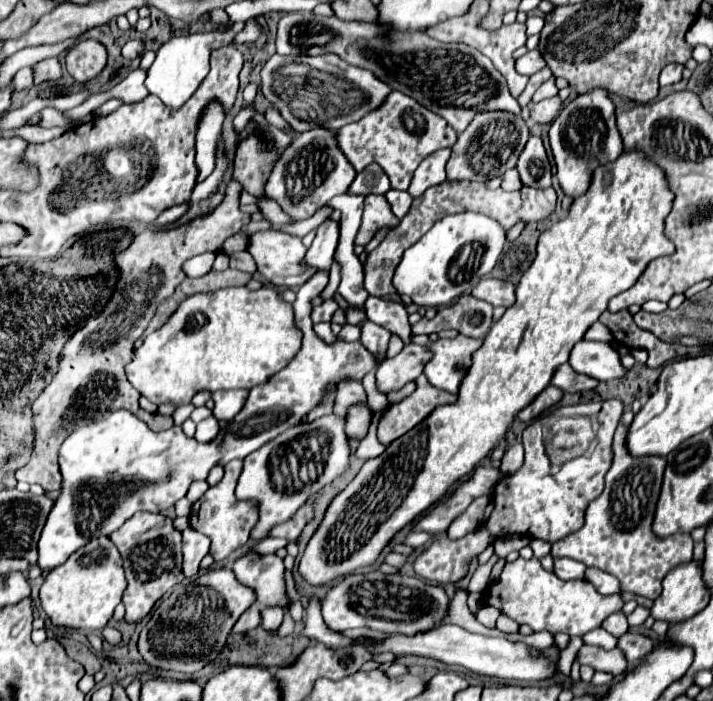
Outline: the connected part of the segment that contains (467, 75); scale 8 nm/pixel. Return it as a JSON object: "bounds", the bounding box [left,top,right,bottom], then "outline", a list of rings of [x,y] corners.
{"bounds":[276,12,522,132],"outline":[[[290,12],[280,18],[278,30],[276,30],[276,52],[278,54],[324,54],[334,52],[340,58],[344,58],[348,64],[370,70],[376,74],[382,82],[386,82],[392,90],[398,90],[402,94],[408,94],[434,114],[442,116],[456,132],[466,130],[466,126],[472,122],[474,114],[480,112],[494,112],[504,110],[510,114],[520,116],[522,108],[518,100],[510,94],[506,80],[498,70],[492,66],[490,58],[486,58],[482,52],[468,44],[446,44],[430,38],[428,34],[390,34],[386,38],[386,28],[372,24],[372,22],[346,22],[336,16],[316,16],[312,12]]]}

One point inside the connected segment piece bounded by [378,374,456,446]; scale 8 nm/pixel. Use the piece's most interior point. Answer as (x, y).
(400, 418)

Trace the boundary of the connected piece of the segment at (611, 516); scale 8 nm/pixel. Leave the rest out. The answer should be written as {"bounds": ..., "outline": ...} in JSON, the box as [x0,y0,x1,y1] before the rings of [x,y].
{"bounds":[552,424,692,600],"outline":[[[618,424],[614,434],[614,460],[606,474],[604,492],[590,502],[586,510],[586,524],[564,540],[552,544],[554,558],[572,558],[586,566],[600,568],[620,580],[620,588],[656,600],[662,592],[664,576],[680,564],[692,560],[690,534],[674,534],[658,538],[652,534],[652,518],[666,468],[664,458],[630,458],[626,454],[626,426]]]}

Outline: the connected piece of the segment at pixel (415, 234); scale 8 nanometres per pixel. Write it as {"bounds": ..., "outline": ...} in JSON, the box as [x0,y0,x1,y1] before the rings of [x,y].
{"bounds":[364,180,556,296],"outline":[[[446,180],[446,182],[438,184],[438,186],[432,186],[430,190],[424,192],[422,198],[414,198],[414,202],[410,206],[410,212],[400,220],[398,228],[390,230],[388,236],[382,240],[382,244],[368,254],[368,258],[364,262],[364,288],[372,296],[394,294],[392,274],[394,274],[394,270],[396,270],[404,250],[408,246],[412,246],[414,242],[418,242],[446,214],[458,214],[458,212],[474,210],[474,212],[488,214],[504,230],[510,230],[518,222],[528,224],[528,222],[538,222],[542,218],[548,218],[554,212],[554,206],[556,206],[556,192],[554,192],[554,188],[522,186],[520,190],[506,192],[502,188],[488,190],[482,182],[462,182],[462,180]]]}

